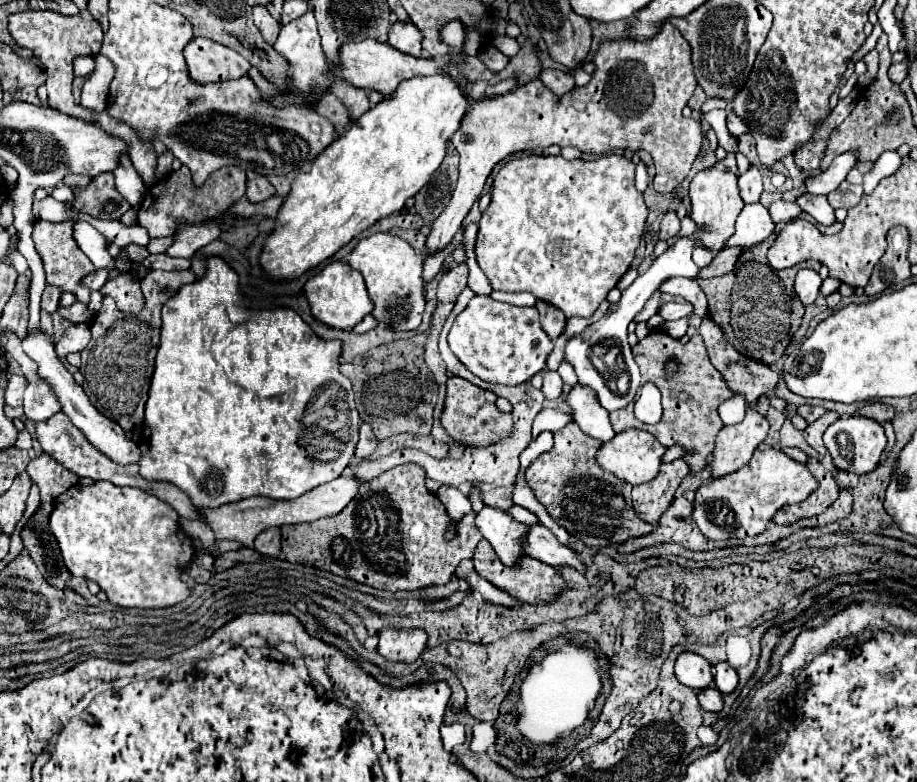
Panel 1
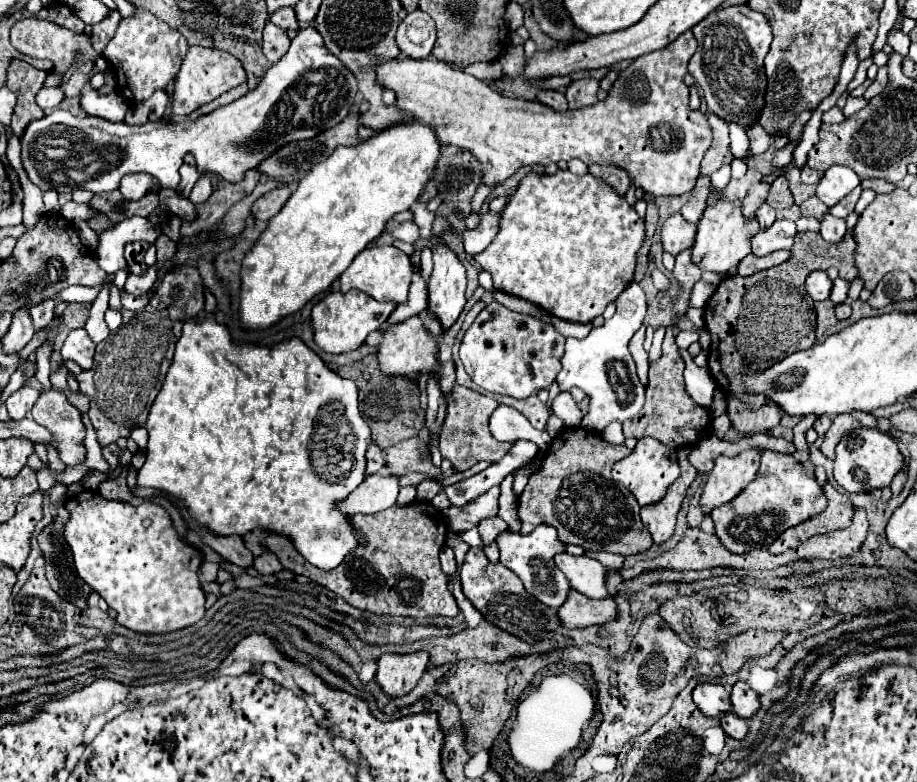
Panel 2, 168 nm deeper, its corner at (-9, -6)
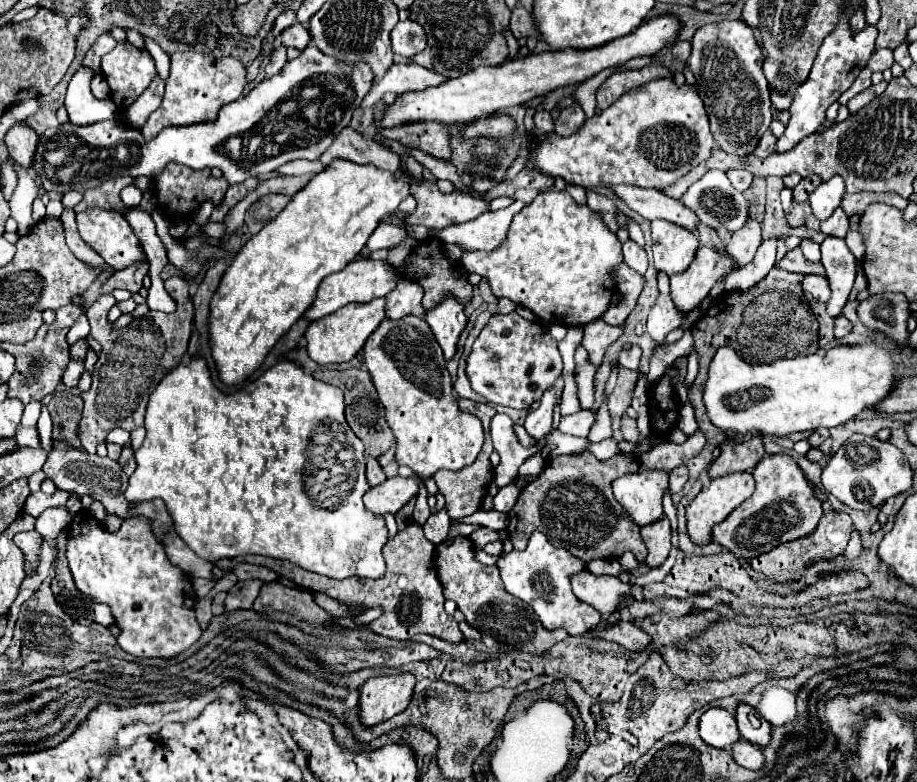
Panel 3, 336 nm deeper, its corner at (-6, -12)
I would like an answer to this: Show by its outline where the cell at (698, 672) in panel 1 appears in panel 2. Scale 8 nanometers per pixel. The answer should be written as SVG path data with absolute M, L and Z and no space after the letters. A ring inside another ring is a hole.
M712 683L698 685L692 695L694 695L696 707L698 707L698 709L702 711L702 715L706 715L706 717L720 717L720 715L732 711L730 693L728 693L728 689L722 687L722 685L712 685Z

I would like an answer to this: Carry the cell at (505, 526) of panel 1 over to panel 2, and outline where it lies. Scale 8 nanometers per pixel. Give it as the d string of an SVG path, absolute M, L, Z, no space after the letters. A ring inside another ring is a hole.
M542 523L530 535L506 531L496 537L496 543L500 549L500 563L520 577L520 581L524 583L526 591L532 597L536 597L538 601L542 601L544 605L548 605L552 609L558 609L564 605L568 591L570 591L570 583L568 583L566 575L554 565L554 555L564 553L566 547L562 541L558 543L558 535L556 535L554 527L548 527Z

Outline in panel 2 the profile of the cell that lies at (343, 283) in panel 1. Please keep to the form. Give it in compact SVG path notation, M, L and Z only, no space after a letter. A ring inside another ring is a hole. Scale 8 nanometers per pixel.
M352 289L348 293L340 293L340 291L328 293L312 309L314 341L326 353L350 353L358 349L372 331L380 329L382 323L386 323L394 307L396 307L394 303L380 303L358 289Z

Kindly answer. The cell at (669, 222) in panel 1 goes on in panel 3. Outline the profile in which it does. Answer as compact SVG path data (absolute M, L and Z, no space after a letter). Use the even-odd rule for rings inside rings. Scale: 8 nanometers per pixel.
M651 221L655 267L669 275L681 273L695 257L699 239L695 231L669 221Z

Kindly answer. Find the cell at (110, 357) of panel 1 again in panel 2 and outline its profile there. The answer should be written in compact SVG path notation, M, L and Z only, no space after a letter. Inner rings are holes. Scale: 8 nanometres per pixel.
M180 267L180 271L170 271L156 295L148 301L142 311L126 311L120 303L120 293L112 285L110 287L110 309L118 309L122 313L124 325L118 327L108 335L106 341L96 345L94 367L76 375L80 391L90 397L90 411L88 417L94 425L100 445L110 445L120 437L130 435L132 429L144 427L150 405L154 403L160 385L166 377L166 371L172 361L174 345L180 339L182 321L180 315L186 319L200 319L204 317L204 287L196 267ZM190 291L190 297L188 297ZM148 353L148 355L146 355ZM144 367L144 373L142 373Z

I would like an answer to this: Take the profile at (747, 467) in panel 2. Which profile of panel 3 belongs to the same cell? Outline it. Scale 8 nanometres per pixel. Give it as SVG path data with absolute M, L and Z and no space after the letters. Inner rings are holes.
M747 471L715 477L707 487L703 487L701 493L687 507L687 529L689 529L689 535L691 535L693 543L699 543L699 545L709 543L713 525L721 523L733 509L737 509L753 493L753 489L755 489L755 479Z

